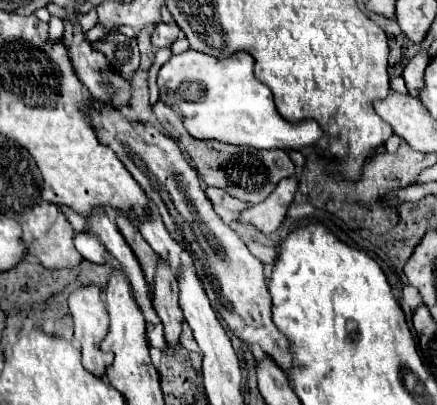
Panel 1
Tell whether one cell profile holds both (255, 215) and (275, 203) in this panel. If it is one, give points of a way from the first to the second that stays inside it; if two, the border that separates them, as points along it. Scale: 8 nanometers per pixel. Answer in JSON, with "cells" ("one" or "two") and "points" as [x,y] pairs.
{"cells":"one","points":[[264,209]]}

